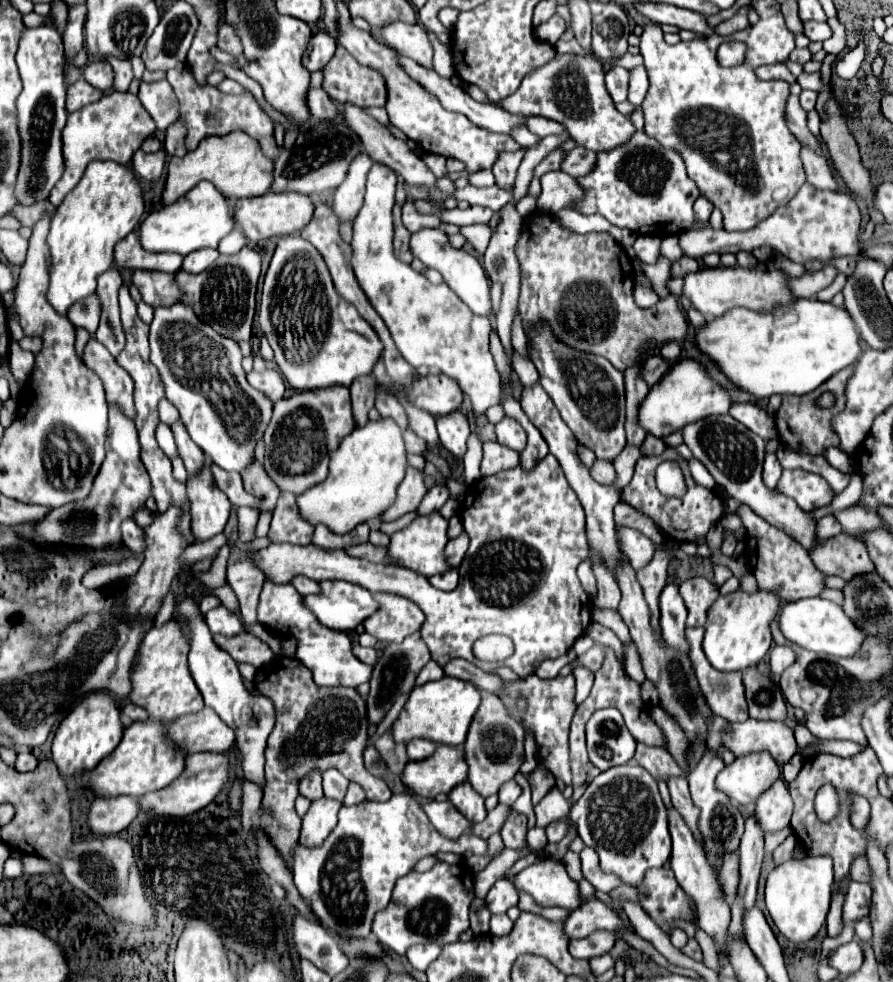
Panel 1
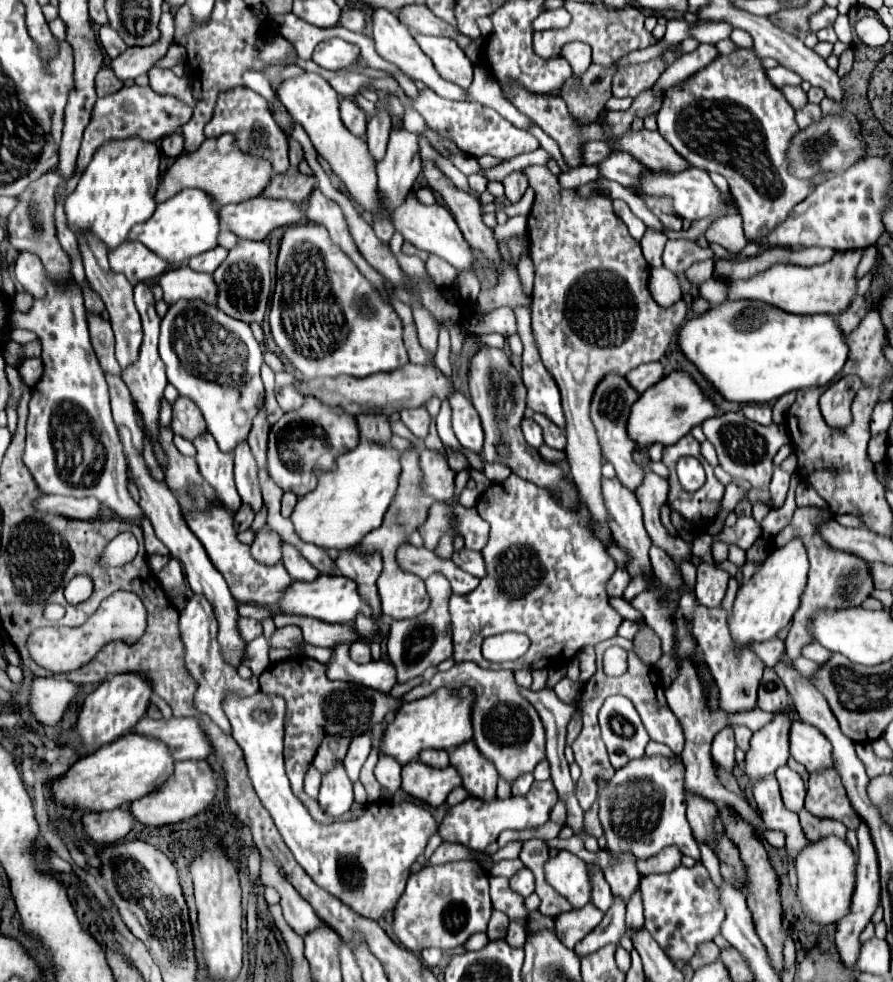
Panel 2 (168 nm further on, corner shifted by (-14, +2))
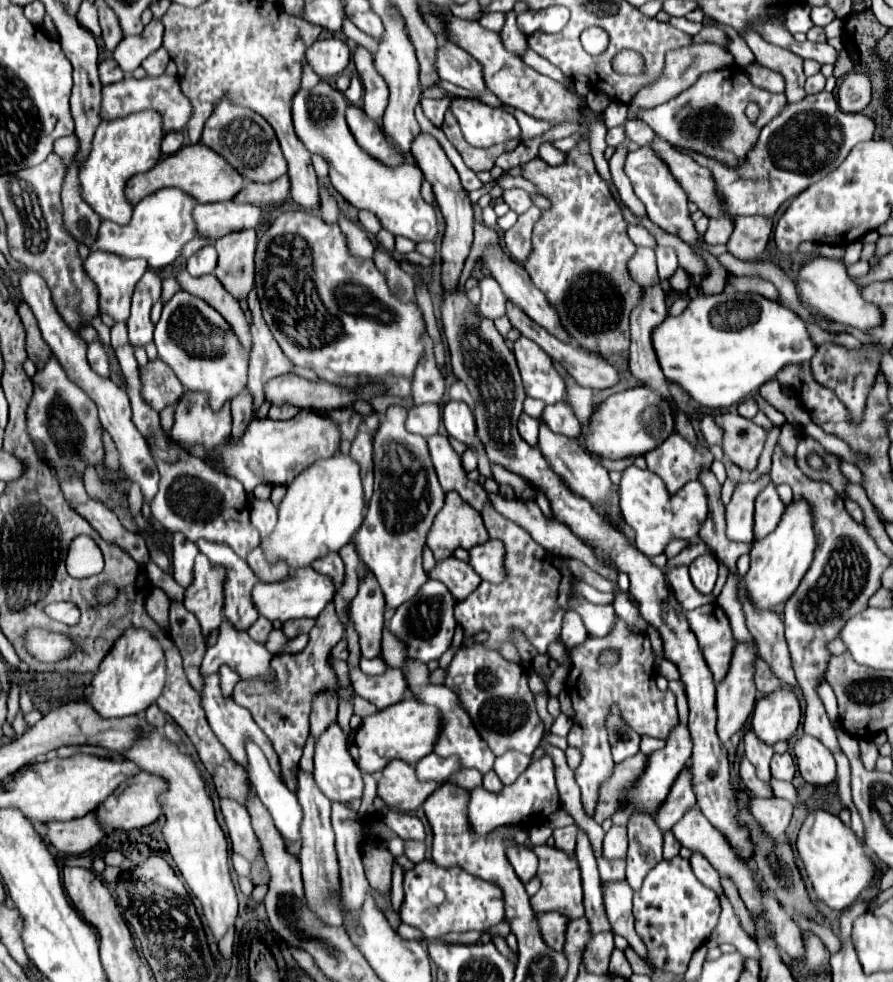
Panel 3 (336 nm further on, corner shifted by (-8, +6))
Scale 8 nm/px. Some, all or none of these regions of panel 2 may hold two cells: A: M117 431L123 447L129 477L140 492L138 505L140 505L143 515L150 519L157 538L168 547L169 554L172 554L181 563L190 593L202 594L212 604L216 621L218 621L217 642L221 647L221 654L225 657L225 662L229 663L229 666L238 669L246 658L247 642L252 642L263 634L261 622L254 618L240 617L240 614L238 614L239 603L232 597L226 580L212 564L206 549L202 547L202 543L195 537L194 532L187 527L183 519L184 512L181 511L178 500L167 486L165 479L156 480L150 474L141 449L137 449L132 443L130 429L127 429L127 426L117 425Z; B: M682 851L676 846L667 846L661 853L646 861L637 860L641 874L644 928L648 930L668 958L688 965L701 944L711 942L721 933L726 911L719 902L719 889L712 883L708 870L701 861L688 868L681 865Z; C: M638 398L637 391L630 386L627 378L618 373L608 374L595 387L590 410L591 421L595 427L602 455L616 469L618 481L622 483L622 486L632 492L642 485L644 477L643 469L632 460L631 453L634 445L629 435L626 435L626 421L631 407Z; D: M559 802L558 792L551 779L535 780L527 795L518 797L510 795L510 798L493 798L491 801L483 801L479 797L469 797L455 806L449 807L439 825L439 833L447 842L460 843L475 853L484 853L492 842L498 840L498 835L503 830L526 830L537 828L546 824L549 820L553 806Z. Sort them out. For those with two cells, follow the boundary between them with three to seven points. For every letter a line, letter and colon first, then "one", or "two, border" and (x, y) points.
A: two, border (240, 617), (238, 619), (238, 631), (247, 641)
B: two, border (680, 865), (666, 872), (648, 873), (641, 877)
C: one
D: one

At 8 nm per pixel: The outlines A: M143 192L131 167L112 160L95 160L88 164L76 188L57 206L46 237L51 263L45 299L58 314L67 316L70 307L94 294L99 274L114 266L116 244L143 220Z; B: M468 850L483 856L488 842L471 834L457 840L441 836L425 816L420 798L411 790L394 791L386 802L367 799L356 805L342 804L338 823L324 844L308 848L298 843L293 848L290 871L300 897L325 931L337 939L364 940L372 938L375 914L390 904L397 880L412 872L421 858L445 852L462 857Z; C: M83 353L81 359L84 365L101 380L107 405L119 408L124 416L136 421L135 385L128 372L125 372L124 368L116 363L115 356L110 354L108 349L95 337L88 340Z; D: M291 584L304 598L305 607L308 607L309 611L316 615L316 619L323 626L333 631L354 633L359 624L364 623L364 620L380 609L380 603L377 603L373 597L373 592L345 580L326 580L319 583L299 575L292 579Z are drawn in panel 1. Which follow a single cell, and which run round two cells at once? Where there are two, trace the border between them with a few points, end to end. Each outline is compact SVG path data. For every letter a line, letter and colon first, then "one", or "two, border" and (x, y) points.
A: one
B: one
C: one
D: two, border (320, 583), (320, 591), (318, 593), (308, 594), (303, 597)

